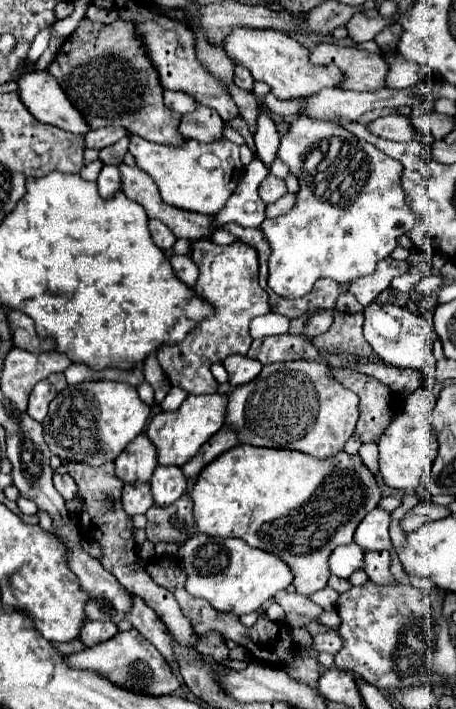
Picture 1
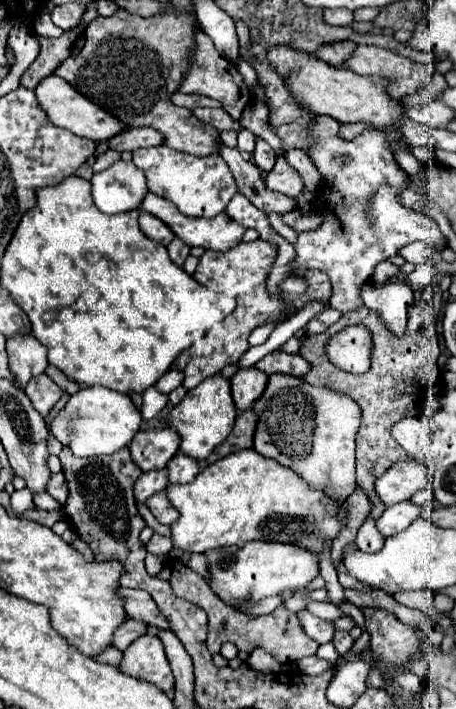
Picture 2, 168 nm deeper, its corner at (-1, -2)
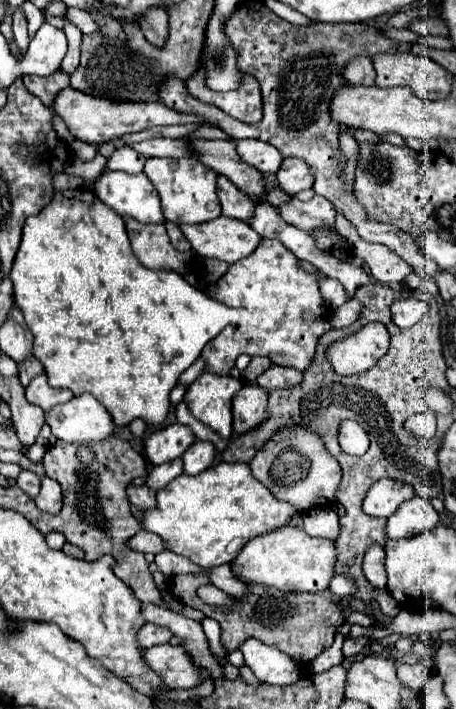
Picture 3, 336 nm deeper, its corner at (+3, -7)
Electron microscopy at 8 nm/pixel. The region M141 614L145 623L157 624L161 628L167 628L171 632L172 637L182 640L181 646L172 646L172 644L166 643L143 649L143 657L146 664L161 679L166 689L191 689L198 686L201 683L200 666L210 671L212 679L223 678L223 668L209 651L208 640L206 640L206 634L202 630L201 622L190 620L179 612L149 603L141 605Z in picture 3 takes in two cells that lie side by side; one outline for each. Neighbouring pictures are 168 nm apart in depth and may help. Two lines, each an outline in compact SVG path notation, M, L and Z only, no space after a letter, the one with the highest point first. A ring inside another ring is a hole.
M149 603L141 605L141 614L145 623L167 628L172 637L180 638L182 640L181 648L184 648L186 655L190 656L194 665L207 668L212 679L223 678L223 668L209 651L208 640L206 640L206 634L202 630L201 622L190 620L179 612Z
M157 644L143 649L143 657L166 689L191 689L201 683L199 667L193 664L180 645Z

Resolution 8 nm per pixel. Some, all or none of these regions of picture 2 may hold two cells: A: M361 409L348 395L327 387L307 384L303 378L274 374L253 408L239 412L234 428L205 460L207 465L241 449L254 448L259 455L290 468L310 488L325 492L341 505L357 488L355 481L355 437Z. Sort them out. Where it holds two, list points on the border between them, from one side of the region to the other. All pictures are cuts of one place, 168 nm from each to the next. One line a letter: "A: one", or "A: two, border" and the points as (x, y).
A: two, border (253, 408), (257, 417), (254, 426), (253, 447)

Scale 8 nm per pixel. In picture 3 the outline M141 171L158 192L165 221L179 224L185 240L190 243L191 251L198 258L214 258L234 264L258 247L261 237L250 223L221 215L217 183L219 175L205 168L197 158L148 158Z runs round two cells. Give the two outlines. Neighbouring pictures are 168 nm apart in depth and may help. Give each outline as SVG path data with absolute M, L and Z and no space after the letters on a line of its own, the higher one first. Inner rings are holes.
M148 158L141 171L158 192L159 204L161 204L165 221L179 225L201 224L221 215L217 183L219 175L210 168L205 168L197 158Z
M223 215L201 224L180 224L179 227L185 240L190 243L191 251L195 252L198 258L214 258L227 264L234 264L250 255L258 247L261 239L250 223Z

